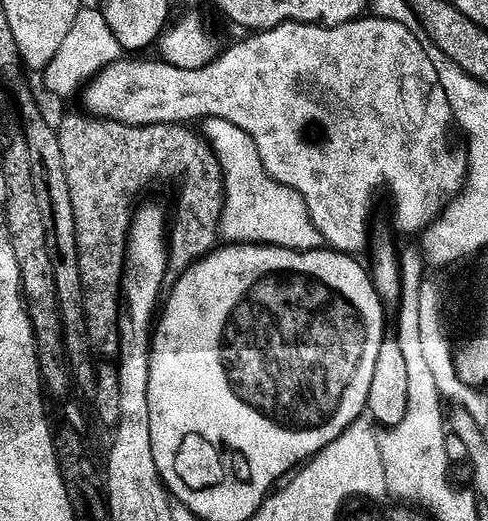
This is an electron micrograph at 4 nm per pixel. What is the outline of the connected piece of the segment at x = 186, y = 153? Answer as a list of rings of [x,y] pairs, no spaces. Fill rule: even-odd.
[[[86,113],[70,115],[62,124],[57,124],[56,130],[75,214],[75,241],[82,289],[85,292],[87,332],[91,344],[97,350],[99,347],[104,354],[114,357],[120,350],[120,304],[122,270],[126,264],[126,239],[130,236],[130,220],[134,218],[136,204],[143,198],[141,192],[152,186],[157,179],[174,178],[176,182],[182,183],[178,208],[172,211],[172,226],[168,231],[170,271],[181,273],[205,259],[219,246],[224,204],[227,202],[224,197],[226,186],[219,176],[221,165],[212,158],[209,144],[197,130],[193,131],[193,126],[185,123],[157,123],[145,132],[129,131],[114,124],[90,123],[89,117]]]

